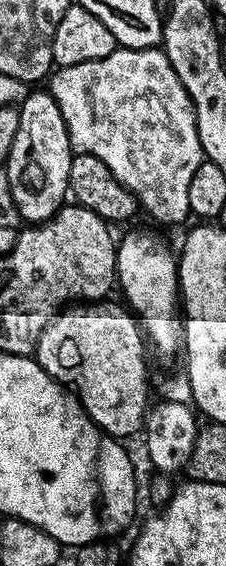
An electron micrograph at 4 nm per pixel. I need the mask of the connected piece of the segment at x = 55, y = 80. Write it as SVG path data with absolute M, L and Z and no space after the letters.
M121 47L106 59L62 67L48 76L47 90L55 97L63 113L74 148L91 157L99 157L99 161L111 169L113 176L132 195L136 195L142 212L146 211L161 223L181 223L190 218L187 192L191 177L195 177L195 169L199 169L205 159L205 151L201 148L197 114L191 97L164 50L136 51Z

